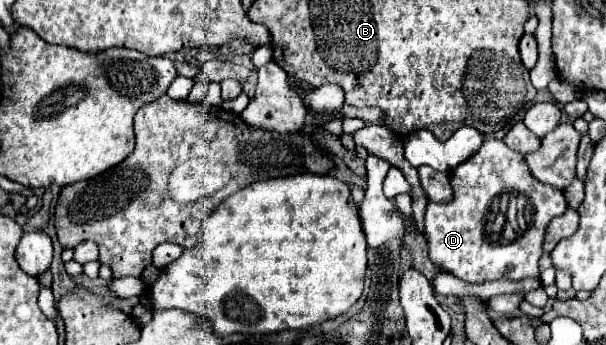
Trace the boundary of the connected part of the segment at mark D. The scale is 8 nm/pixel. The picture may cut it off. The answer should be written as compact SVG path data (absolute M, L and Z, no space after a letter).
M487 139L475 157L461 163L451 175L455 199L451 203L429 203L425 213L425 239L429 247L429 259L437 271L455 275L463 281L481 283L493 279L523 281L527 277L539 279L539 259L543 255L545 233L551 219L567 211L567 199L561 189L541 185L525 165L521 153L511 151L503 141Z

